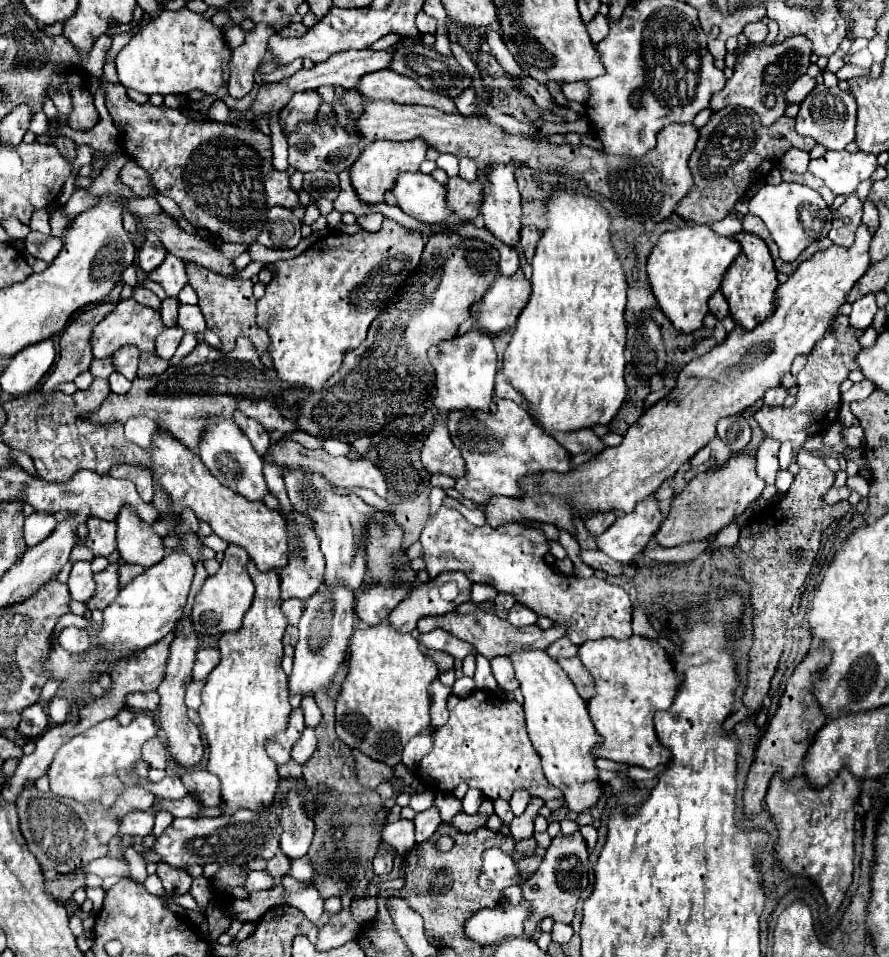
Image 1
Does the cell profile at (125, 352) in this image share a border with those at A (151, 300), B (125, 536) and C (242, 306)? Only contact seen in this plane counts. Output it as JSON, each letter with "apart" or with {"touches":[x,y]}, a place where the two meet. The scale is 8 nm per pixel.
{"A":"apart","B":"apart","C":"apart"}

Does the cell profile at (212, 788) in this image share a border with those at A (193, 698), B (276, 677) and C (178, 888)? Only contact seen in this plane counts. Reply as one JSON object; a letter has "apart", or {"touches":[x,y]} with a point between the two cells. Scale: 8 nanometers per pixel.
{"A":"apart","B":{"touches":[219,784]},"C":"apart"}

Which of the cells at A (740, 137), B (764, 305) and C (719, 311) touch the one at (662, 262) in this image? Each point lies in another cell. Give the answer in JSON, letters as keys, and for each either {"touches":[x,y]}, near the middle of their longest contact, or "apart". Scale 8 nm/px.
{"A":{"touches":[698,223]},"B":{"touches":[732,263]},"C":{"touches":[709,300]}}

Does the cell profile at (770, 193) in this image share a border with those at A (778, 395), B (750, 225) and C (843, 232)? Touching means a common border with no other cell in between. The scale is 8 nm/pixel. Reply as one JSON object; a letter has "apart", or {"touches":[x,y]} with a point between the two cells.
{"A":"apart","B":{"touches":[766,228]},"C":{"touches":[831,224]}}

